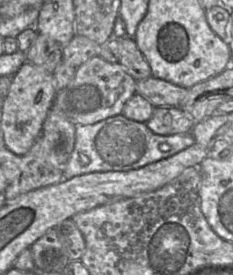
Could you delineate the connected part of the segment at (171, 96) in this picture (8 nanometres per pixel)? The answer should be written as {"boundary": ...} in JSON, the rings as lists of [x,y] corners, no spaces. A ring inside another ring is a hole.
{"boundary":[[[150,76],[137,80],[136,93],[147,99],[154,107],[180,107],[188,89],[172,82]]]}

